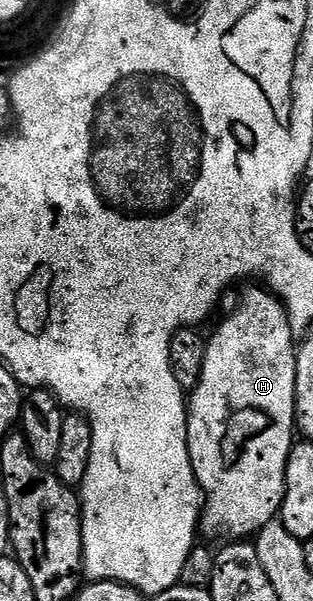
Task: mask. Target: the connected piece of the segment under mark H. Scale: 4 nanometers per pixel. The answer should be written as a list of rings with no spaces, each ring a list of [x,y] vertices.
[[[268,287],[249,288],[241,296],[241,301],[233,308],[233,313],[208,337],[203,358],[203,374],[196,388],[192,389],[187,400],[189,421],[187,422],[187,438],[189,439],[189,457],[195,470],[197,485],[201,488],[203,511],[199,521],[202,533],[214,536],[220,542],[241,542],[246,538],[256,537],[267,522],[278,519],[281,504],[285,501],[285,475],[287,462],[295,443],[295,362],[297,361],[297,344],[295,333],[284,304],[278,296],[273,295]]]

